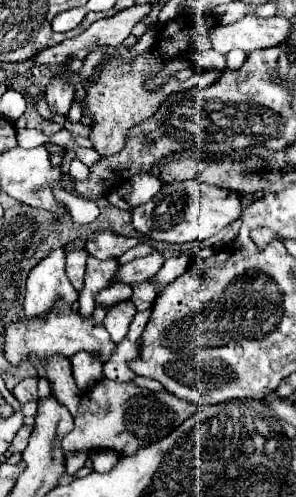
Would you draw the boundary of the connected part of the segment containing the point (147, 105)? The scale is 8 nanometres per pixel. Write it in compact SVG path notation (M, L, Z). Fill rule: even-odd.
M178 16L174 20L170 20L166 26L162 26L160 36L156 40L156 46L140 56L136 56L132 62L124 62L122 58L110 58L104 68L100 70L100 74L96 76L96 80L92 84L84 86L84 106L86 110L92 114L94 124L90 128L90 140L94 144L94 150L100 156L112 156L116 152L122 150L124 146L124 138L128 134L128 130L136 124L142 122L142 118L148 118L156 112L156 106L160 106L160 102L172 94L172 92L182 92L188 88L206 88L210 84L214 84L220 78L218 70L200 70L196 74L192 74L186 80L178 80L176 74L168 76L168 80L156 90L146 90L146 82L152 80L154 76L158 76L160 72L166 70L166 64L170 60L180 58L180 52L186 52L190 48L190 34L184 34L184 16Z

